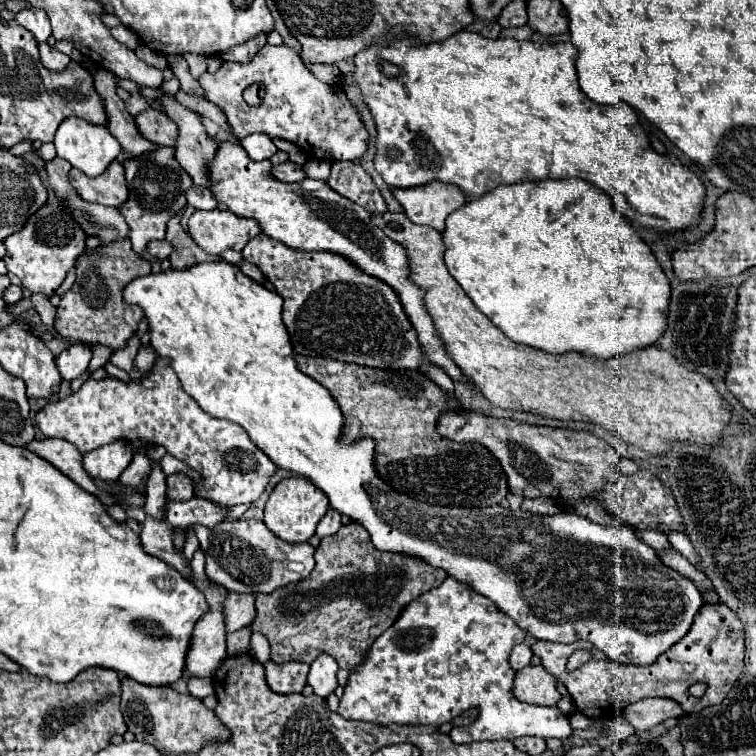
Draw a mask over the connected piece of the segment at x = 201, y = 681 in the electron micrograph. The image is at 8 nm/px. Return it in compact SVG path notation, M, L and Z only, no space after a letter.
M190 678L188 688L190 688L190 694L194 698L200 698L200 700L210 696L210 694L214 694L214 690L212 690L212 678Z

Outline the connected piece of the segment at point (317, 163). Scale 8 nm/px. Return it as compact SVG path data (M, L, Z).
M309 160L304 164L308 178L326 181L330 175L331 163L327 160Z

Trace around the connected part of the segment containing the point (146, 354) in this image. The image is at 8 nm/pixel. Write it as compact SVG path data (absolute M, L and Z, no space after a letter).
M142 346L140 352L138 352L138 356L136 356L136 360L134 360L134 366L138 368L140 374L144 374L144 372L152 370L154 360L156 360L156 358L154 358L154 350L152 350L150 346Z

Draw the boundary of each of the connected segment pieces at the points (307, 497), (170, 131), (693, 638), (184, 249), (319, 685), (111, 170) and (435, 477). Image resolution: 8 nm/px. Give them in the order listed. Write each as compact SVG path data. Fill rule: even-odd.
M290 476L290 478L284 478L272 490L264 508L264 524L268 526L268 530L272 530L278 538L286 542L296 542L296 544L308 542L308 538L314 536L316 524L322 520L326 510L328 510L328 498L318 486L314 486L306 478Z
M146 108L140 114L134 116L138 132L156 146L174 146L178 128L174 128L174 122L162 114L156 108Z
M704 604L702 610L694 616L694 622L688 630L688 634L678 640L674 646L666 650L658 658L658 662L650 666L630 666L630 664L618 664L610 658L606 658L600 650L596 650L586 640L576 640L572 644L558 644L548 640L536 640L532 644L532 652L542 660L542 666L560 678L568 694L572 696L576 708L580 714L588 718L614 718L618 712L628 704L634 704L642 698L666 697L680 706L686 714L700 712L706 706L718 704L726 698L726 694L732 690L734 682L742 674L742 660L744 660L744 634L742 624L734 612L730 612L722 604ZM576 650L590 650L592 658L582 664L574 672L566 672L566 662L572 652ZM694 682L706 682L708 692L702 698L692 698L688 694L688 686Z
M176 214L176 218L170 220L170 226L168 226L168 232L166 232L166 240L172 242L172 248L174 252L170 254L170 262L172 262L172 268L188 268L188 266L194 266L194 264L200 264L200 262L208 262L208 260L218 260L210 254L206 254L186 232L184 228L180 226L180 214Z
M322 654L314 660L308 672L308 684L314 688L314 694L320 698L328 698L338 688L338 664L332 656Z
M116 160L104 170L104 174L96 176L96 178L90 178L90 176L82 174L80 170L72 168L70 182L84 200L96 202L102 206L122 206L128 198L124 168Z
M296 356L296 366L306 376L320 382L338 400L344 416L354 416L360 420L362 438L374 440L374 468L378 476L396 492L406 494L418 502L434 506L456 506L456 508L484 508L500 504L508 494L506 474L500 462L480 444L458 444L436 432L436 422L442 412L460 410L461 404L452 396L444 394L430 378L420 372L400 372L400 370L374 370L358 364L336 362L330 358Z

